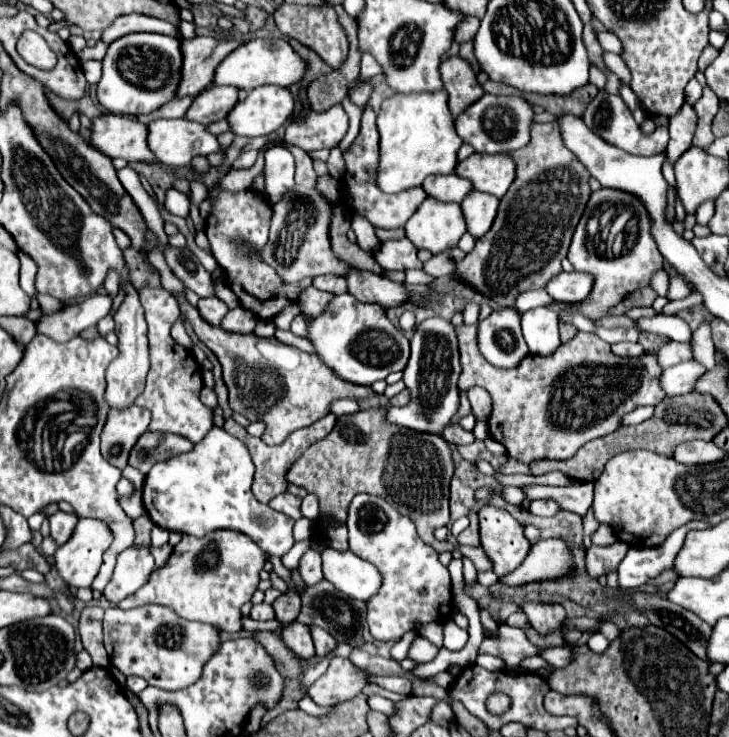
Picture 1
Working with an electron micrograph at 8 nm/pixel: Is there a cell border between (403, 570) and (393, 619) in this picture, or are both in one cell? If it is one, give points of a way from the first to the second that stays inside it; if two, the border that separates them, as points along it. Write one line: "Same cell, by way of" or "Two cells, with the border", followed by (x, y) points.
Same cell, by way of (391, 604)

